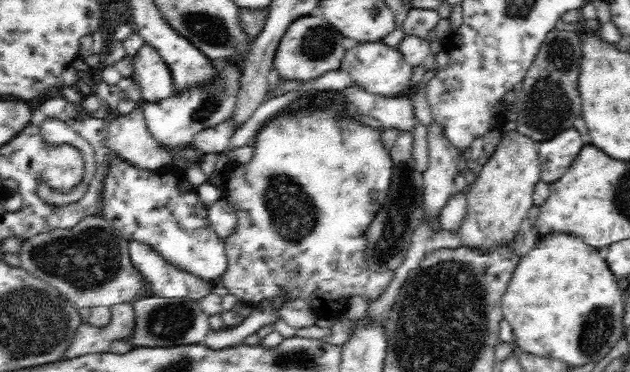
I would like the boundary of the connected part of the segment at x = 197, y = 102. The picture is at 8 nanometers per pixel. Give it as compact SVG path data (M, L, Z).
M218 60L214 63L220 67L220 70L211 85L200 87L199 89L198 87L192 87L186 92L182 92L180 96L173 95L171 98L158 103L140 104L140 112L144 115L144 124L149 136L156 141L156 144L172 151L188 147L191 145L195 134L221 122L228 121L228 118L232 116L242 73L234 65L223 64L223 62Z

